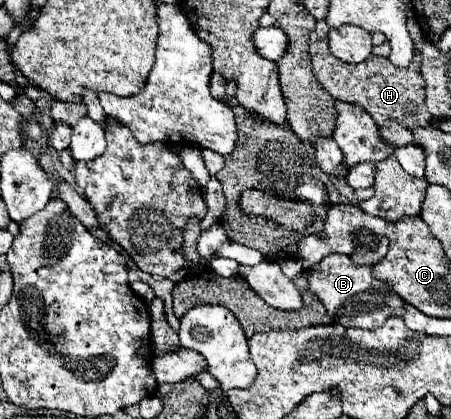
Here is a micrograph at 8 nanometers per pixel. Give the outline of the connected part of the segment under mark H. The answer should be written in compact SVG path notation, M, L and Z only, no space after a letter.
M319 20L309 32L309 52L313 60L313 74L321 86L335 98L351 104L363 106L373 120L383 126L387 120L395 120L399 126L413 132L419 126L429 126L433 122L425 106L425 80L421 76L421 52L415 50L413 62L407 68L397 68L389 58L371 56L359 64L347 64L333 54L329 54L329 26Z

